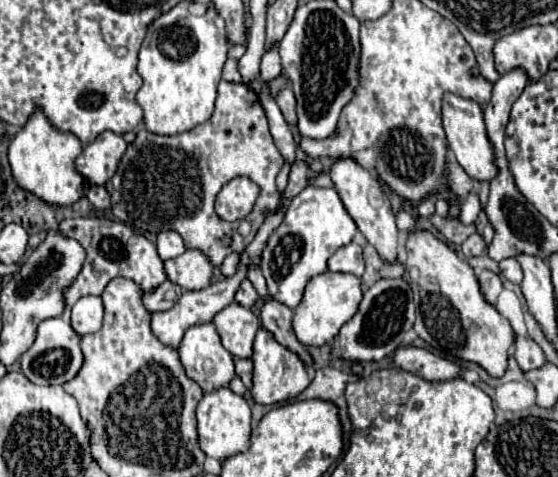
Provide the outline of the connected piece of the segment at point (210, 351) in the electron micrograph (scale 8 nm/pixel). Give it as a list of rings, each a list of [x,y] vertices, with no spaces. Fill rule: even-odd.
[[[200,323],[200,325],[190,327],[184,333],[184,339],[178,347],[178,353],[180,353],[180,361],[186,369],[186,375],[190,379],[194,379],[202,387],[202,391],[214,391],[218,387],[228,387],[228,383],[234,377],[232,355],[226,351],[226,347],[222,347],[218,333],[216,333],[216,327],[212,323]],[[208,363],[210,363],[210,367],[206,367]]]

